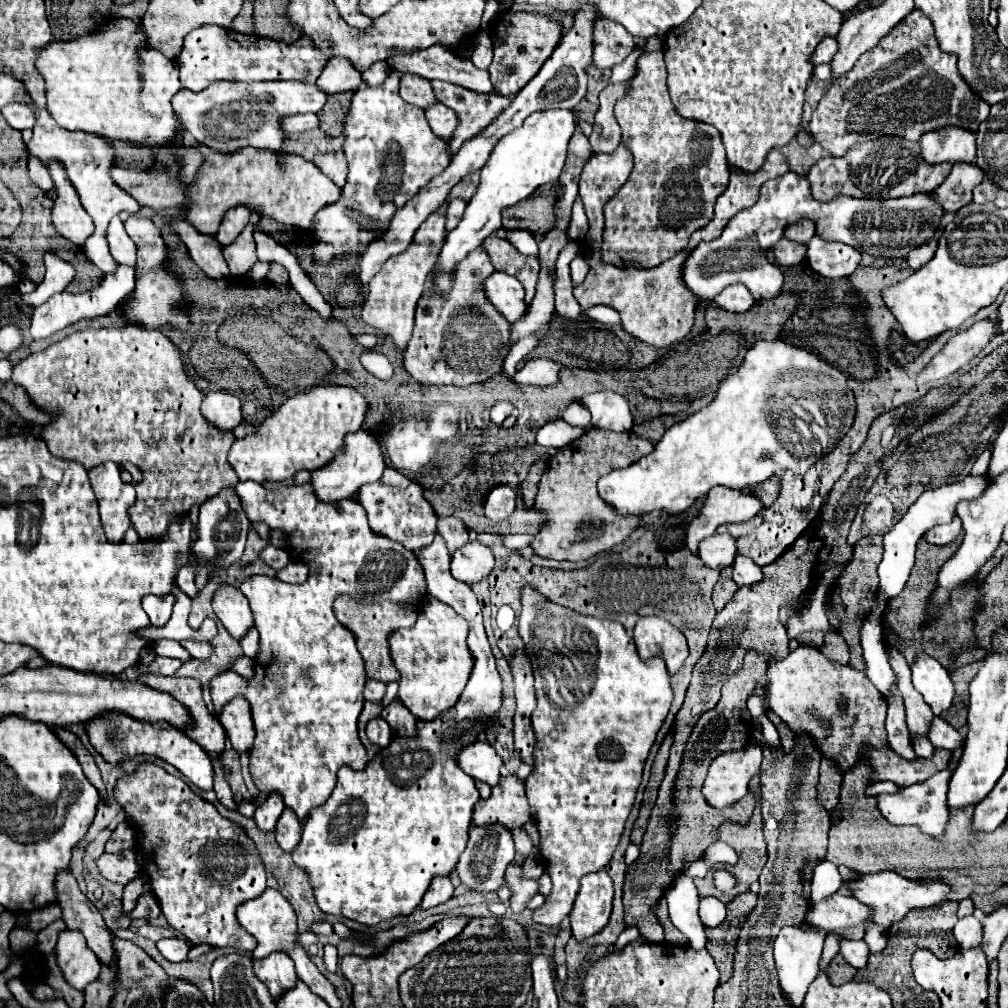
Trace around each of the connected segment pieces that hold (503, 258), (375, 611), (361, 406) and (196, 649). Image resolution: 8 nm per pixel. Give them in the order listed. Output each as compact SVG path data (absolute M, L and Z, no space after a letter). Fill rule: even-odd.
M492 235L484 241L484 249L488 249L496 271L514 275L522 283L522 287L526 291L524 301L526 301L526 305L530 305L534 291L536 291L536 281L538 281L538 259L530 257L530 255L522 255L512 243L508 243L506 239L500 239L496 235Z
M348 595L338 597L338 601L334 603L334 613L338 617L340 623L344 623L348 629L354 631L356 637L357 648L364 659L364 669L366 669L366 679L376 679L382 683L390 683L390 681L398 681L398 673L394 671L394 665L388 657L388 637L392 631L396 631L398 627L412 627L416 623L418 611L420 611L418 603L414 605L394 605L390 601L386 603L368 603L368 601L356 601L350 599Z
M312 387L306 393L286 399L276 413L262 421L260 433L256 433L256 437L234 441L228 453L228 463L234 467L240 481L252 479L258 483L290 479L300 469L320 469L328 465L340 451L344 433L362 427L366 409L366 399L352 387Z
M182 641L182 645L188 649L188 653L194 657L194 659L208 659L214 651L214 647L210 643L196 643L196 641Z

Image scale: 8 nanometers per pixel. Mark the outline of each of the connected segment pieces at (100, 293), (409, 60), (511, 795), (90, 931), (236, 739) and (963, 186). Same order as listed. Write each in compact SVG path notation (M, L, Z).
M118 265L116 273L112 275L106 275L102 279L102 285L98 285L96 289L92 291L86 291L86 293L78 293L78 295L72 295L72 293L56 293L52 295L46 303L34 307L34 313L32 313L32 325L30 325L30 335L34 339L44 339L80 319L96 319L96 317L102 317L102 315L108 315L116 309L118 301L124 299L130 291L134 289L134 267L128 267L128 265Z
M432 45L428 49L418 49L410 53L392 51L388 57L388 65L390 69L398 69L402 73L416 73L430 81L440 79L456 83L478 93L494 91L488 71L476 69L472 61L456 57L454 53L448 53L448 49L440 49L440 45Z
M512 775L502 777L500 785L492 787L492 795L474 809L472 819L478 827L500 823L510 831L526 821L530 821L530 809L524 795L524 783Z
M60 871L56 875L56 893L58 905L62 909L62 921L68 929L76 929L86 937L86 943L92 951L96 951L102 963L110 963L114 955L110 931L94 907L94 903L80 891L76 879L68 871Z
M236 697L236 701L230 701L224 707L224 713L220 715L220 723L226 729L226 735L238 753L248 753L252 749L256 733L254 733L248 701L240 697Z
M954 165L950 175L942 185L938 185L930 195L942 205L944 213L956 213L960 207L972 203L972 189L982 183L984 173L976 165Z

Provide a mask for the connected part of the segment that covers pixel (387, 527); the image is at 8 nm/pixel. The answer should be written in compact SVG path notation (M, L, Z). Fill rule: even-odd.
M386 467L384 475L378 481L362 485L358 491L358 501L366 509L374 533L390 537L392 541L400 541L410 551L418 551L432 543L436 535L436 513L432 505L424 499L424 487L398 469Z

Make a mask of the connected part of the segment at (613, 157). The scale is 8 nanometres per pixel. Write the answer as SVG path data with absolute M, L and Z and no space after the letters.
M618 145L618 149L614 153L594 153L580 175L580 197L584 201L584 209L586 209L586 217L590 223L590 229L586 233L586 243L590 247L600 247L602 243L602 231L604 231L604 201L608 201L608 197L614 195L616 187L620 187L626 179L628 173L632 169L632 153L628 153L628 149L624 145Z

